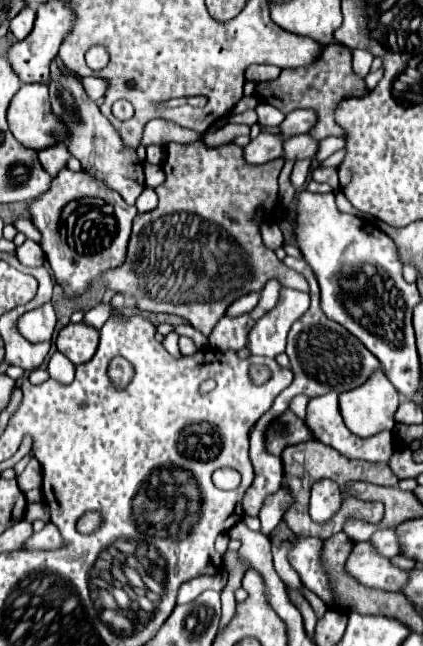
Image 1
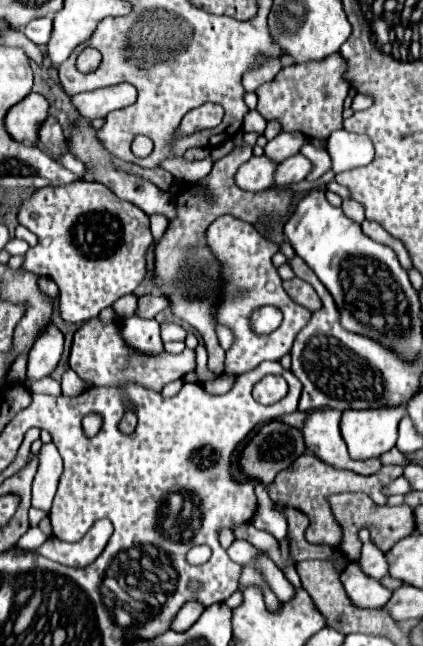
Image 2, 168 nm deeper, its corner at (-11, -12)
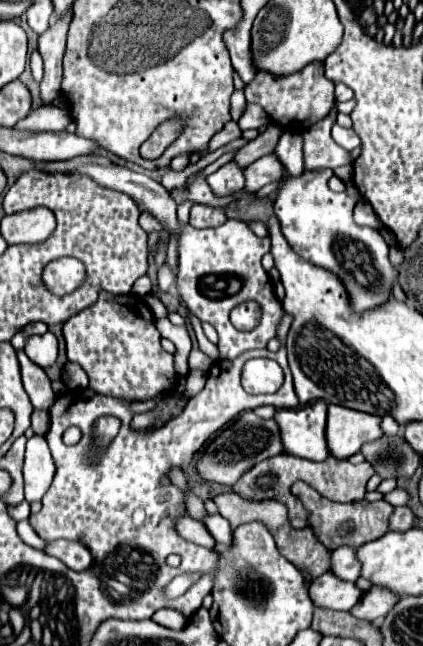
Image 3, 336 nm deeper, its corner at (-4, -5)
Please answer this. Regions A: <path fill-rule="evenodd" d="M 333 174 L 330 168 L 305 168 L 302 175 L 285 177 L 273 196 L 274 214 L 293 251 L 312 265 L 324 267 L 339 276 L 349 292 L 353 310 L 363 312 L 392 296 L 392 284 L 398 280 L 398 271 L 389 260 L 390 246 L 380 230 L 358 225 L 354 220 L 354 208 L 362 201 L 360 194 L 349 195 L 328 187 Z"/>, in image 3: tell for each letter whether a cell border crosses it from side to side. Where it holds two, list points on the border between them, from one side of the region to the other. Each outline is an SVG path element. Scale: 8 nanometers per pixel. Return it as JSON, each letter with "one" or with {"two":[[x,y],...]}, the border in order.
{"A":"one"}

